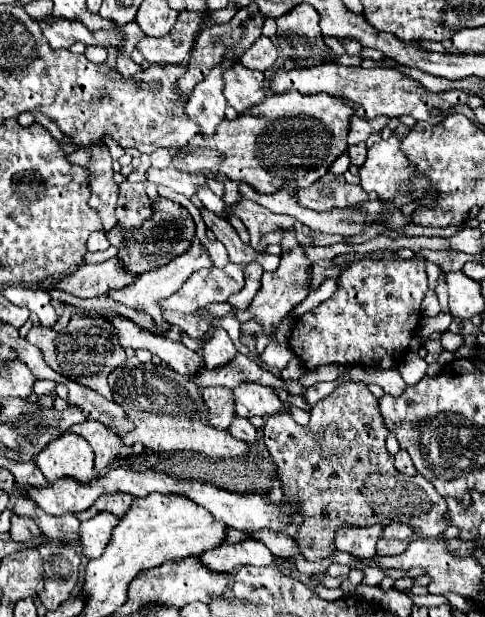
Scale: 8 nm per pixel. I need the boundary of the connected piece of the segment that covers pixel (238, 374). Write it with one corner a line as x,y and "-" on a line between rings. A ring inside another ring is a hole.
236,354
232,364
224,364
222,368
214,368
214,370
202,368
202,372
198,372
198,376
192,376
190,380
194,380
194,384
198,384
202,388
206,388
206,386
236,388
236,384
242,384
242,382
258,382
264,386
278,386
282,390
288,390
290,394
300,394
306,390
296,380
282,382
280,376
274,376
264,366
260,366
258,362
254,362
252,358
248,358
244,354

